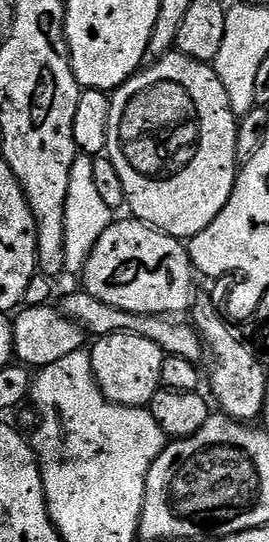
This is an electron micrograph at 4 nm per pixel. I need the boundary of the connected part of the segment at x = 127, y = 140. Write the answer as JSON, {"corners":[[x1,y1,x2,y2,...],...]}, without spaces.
{"corners":[[171,51,159,59,155,65,146,65,141,71,125,81,120,88,113,90,110,97,110,114,108,115,108,143,105,156,109,157,112,167,116,167,116,175,120,175,120,183,124,183,124,195,126,205,131,209,133,216,145,225,159,229,169,237,189,239,195,237,228,203,228,199,234,190,234,183,238,180,240,172,240,158,238,155,238,123,239,118,234,116,232,107,228,103,228,91,224,91,224,83,216,75,213,64,205,61,197,61,177,51]]}

